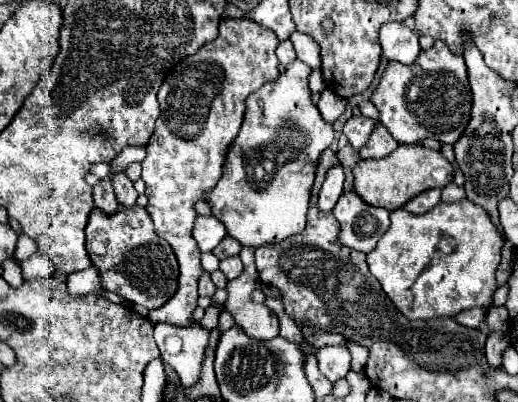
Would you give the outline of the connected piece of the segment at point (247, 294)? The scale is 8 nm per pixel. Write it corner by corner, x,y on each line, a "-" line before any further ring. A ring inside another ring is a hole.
251,248
241,250
239,256
245,264
245,272
227,284
229,298
225,306
233,314
235,324
239,324
249,336
257,340
271,340
279,336
279,318
265,304
255,304
251,300
251,292
261,286
253,254
255,250

